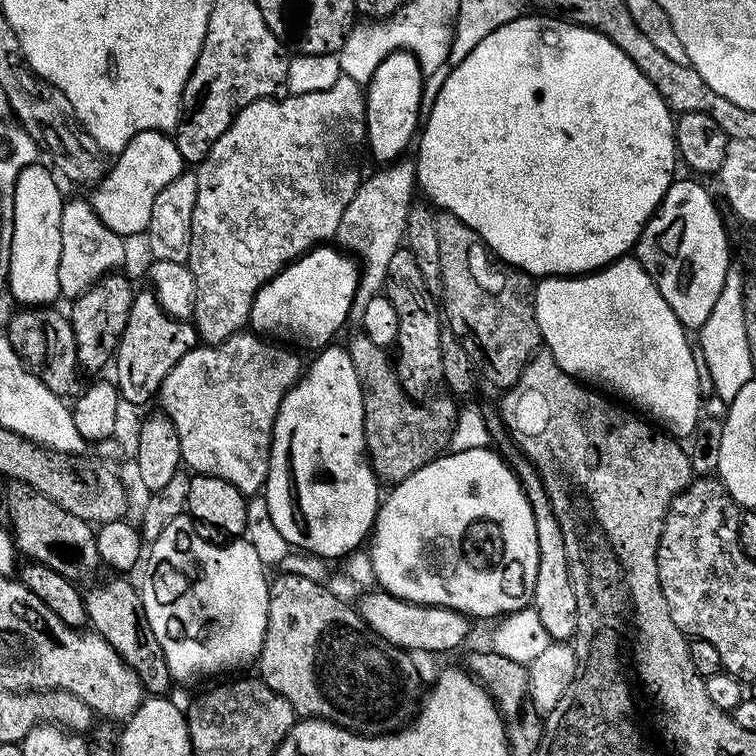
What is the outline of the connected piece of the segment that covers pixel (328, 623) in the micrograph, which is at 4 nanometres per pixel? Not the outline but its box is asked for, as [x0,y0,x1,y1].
[258,572,420,734]

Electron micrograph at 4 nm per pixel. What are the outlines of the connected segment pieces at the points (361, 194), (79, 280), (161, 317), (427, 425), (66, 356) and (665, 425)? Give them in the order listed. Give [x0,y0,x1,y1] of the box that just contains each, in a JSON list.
[[334,158,416,324],[58,198,128,298],[114,291,198,405],[346,330,458,485],[6,306,78,398],[534,255,702,438]]

